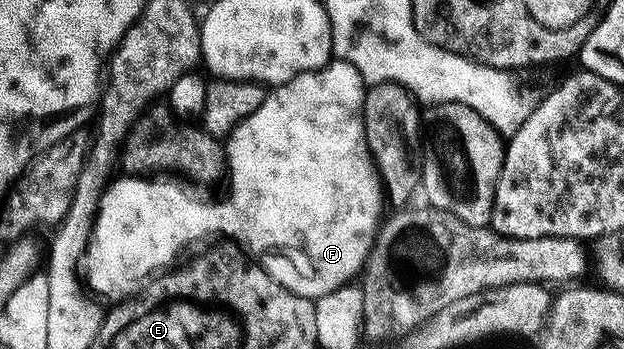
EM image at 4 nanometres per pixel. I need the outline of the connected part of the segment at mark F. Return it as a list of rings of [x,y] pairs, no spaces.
[[[334,59],[319,71],[305,71],[296,77],[292,77],[287,83],[277,84],[267,94],[264,105],[260,105],[260,109],[256,109],[256,113],[252,113],[247,119],[236,124],[234,130],[230,132],[225,140],[224,150],[226,152],[228,177],[230,173],[230,203],[213,203],[212,200],[205,199],[198,192],[201,190],[197,186],[191,185],[178,177],[143,177],[141,175],[123,174],[122,179],[111,178],[107,182],[102,195],[98,198],[98,209],[94,213],[94,222],[90,225],[90,234],[80,256],[80,271],[81,274],[82,271],[86,274],[86,281],[84,277],[85,286],[87,288],[90,286],[96,294],[103,295],[106,299],[114,299],[110,301],[131,298],[135,293],[143,290],[147,280],[154,277],[149,277],[149,275],[154,275],[158,270],[161,272],[163,269],[177,264],[179,262],[179,260],[177,261],[178,254],[185,247],[200,242],[202,235],[227,235],[228,238],[235,239],[239,243],[237,246],[253,262],[262,267],[264,273],[268,273],[268,277],[272,277],[272,281],[284,285],[284,289],[288,289],[300,297],[316,300],[328,293],[332,293],[337,287],[347,286],[353,280],[350,278],[362,266],[364,268],[367,266],[370,251],[374,247],[374,236],[378,234],[380,226],[380,218],[378,219],[378,217],[382,209],[382,199],[384,203],[384,191],[376,174],[373,160],[370,158],[370,150],[366,144],[366,134],[362,124],[362,102],[367,90],[367,84],[363,83],[358,70],[342,59]]]

